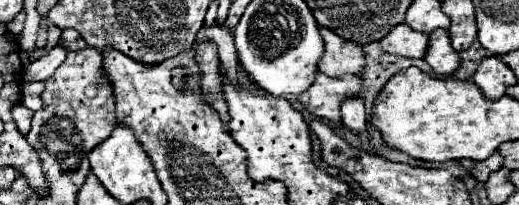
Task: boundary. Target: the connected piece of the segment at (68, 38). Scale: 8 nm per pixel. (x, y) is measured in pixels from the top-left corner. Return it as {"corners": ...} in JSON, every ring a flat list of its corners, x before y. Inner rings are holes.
{"corners":[[63,29,61,39,59,39,57,45,63,47,63,49,67,49,67,51,79,51,79,49,85,49,87,47,85,39,75,29]]}

